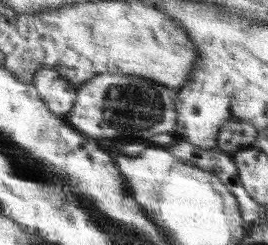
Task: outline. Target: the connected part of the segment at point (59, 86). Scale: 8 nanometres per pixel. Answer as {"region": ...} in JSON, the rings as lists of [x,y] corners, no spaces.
{"region":[[[43,69],[39,71],[33,84],[55,115],[69,118],[77,106],[79,89],[67,76],[57,69]]]}

